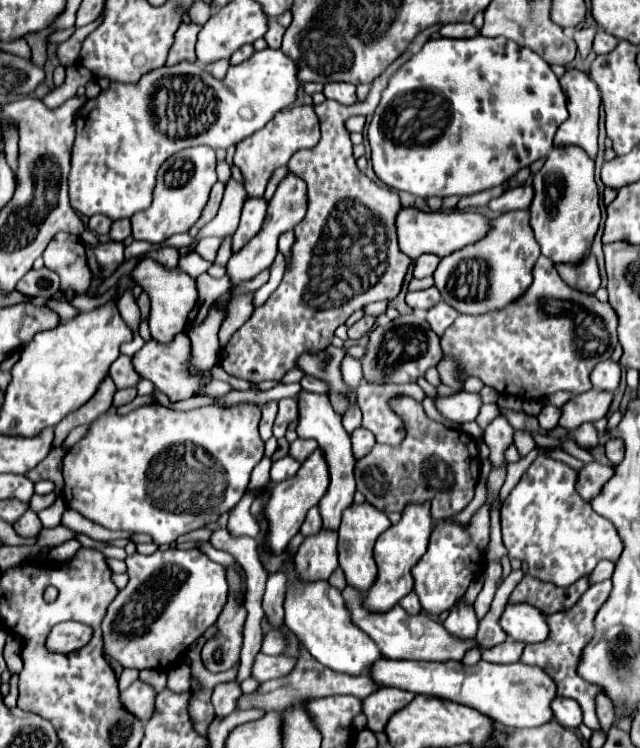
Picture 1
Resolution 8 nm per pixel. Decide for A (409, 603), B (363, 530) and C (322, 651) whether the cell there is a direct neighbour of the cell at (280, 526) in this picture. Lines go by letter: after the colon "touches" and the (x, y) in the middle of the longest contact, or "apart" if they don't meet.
A: apart
B: apart
C: touches (269, 551)

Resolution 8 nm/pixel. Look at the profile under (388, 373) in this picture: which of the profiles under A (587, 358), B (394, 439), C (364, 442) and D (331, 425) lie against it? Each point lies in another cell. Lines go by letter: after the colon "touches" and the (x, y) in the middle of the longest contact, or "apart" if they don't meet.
A: touches (440, 346)
B: touches (388, 383)
C: apart
D: apart

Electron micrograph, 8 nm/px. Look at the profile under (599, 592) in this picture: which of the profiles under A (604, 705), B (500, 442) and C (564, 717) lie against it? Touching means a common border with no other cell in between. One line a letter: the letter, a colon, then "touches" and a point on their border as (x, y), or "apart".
A: touches (595, 711)
B: apart
C: touches (576, 702)

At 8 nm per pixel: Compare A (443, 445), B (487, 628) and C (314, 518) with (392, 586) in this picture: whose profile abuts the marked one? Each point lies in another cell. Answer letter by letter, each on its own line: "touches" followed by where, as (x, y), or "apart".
A: touches (421, 503)
B: apart
C: apart

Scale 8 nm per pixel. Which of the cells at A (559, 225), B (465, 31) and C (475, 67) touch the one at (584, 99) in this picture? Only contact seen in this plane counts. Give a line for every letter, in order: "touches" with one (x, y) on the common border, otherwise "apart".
A: touches (578, 146)
B: apart
C: touches (566, 110)

